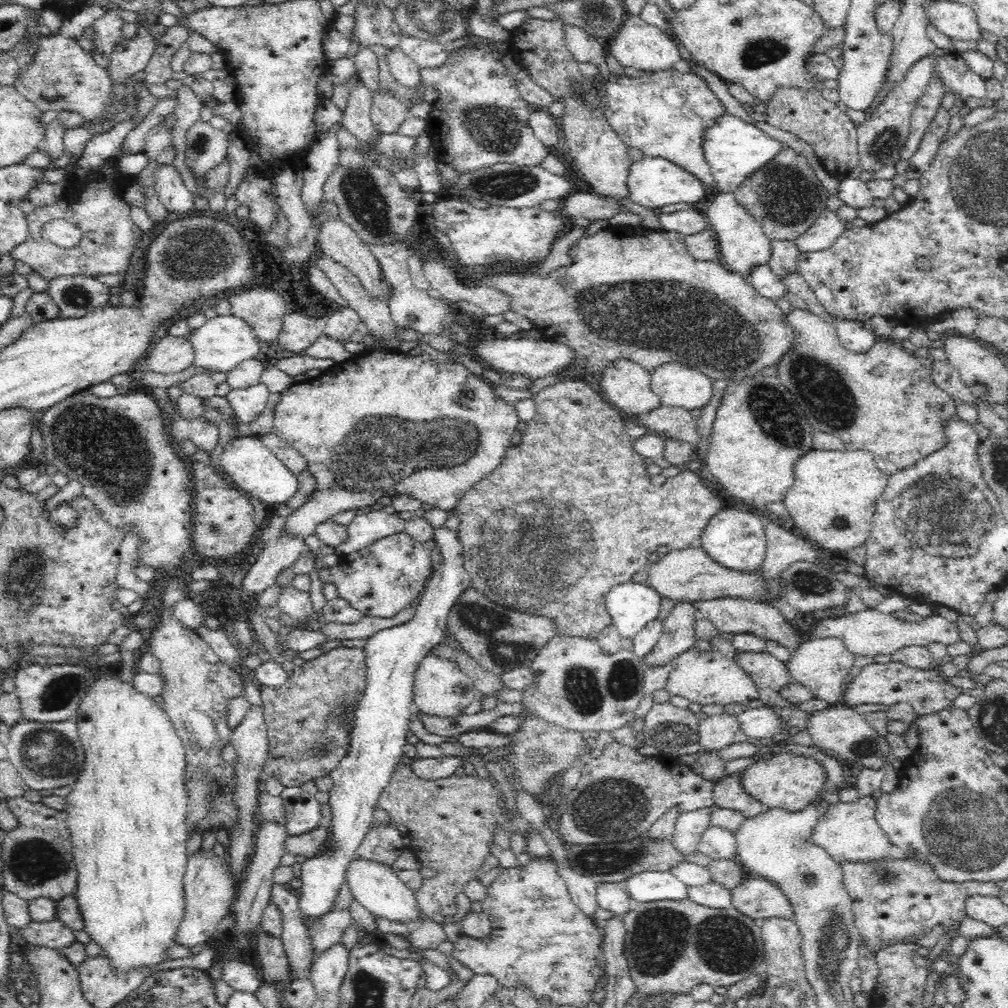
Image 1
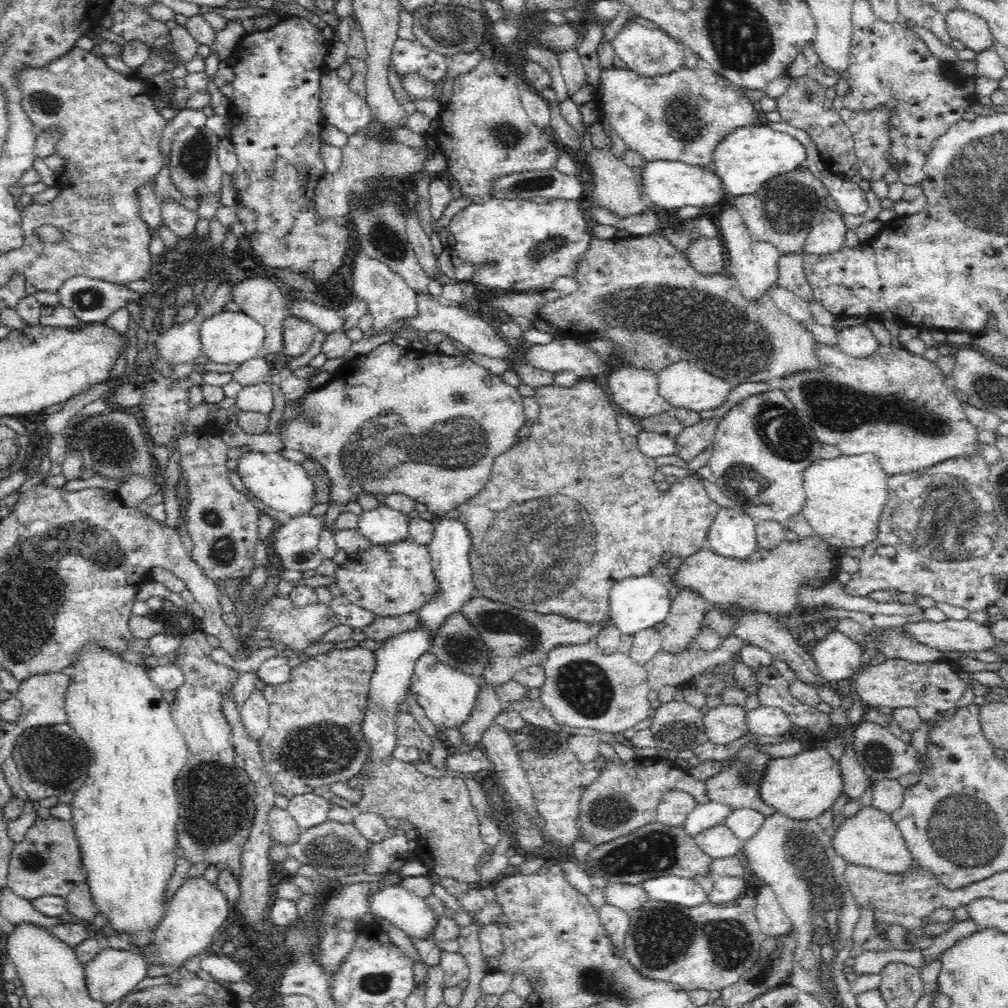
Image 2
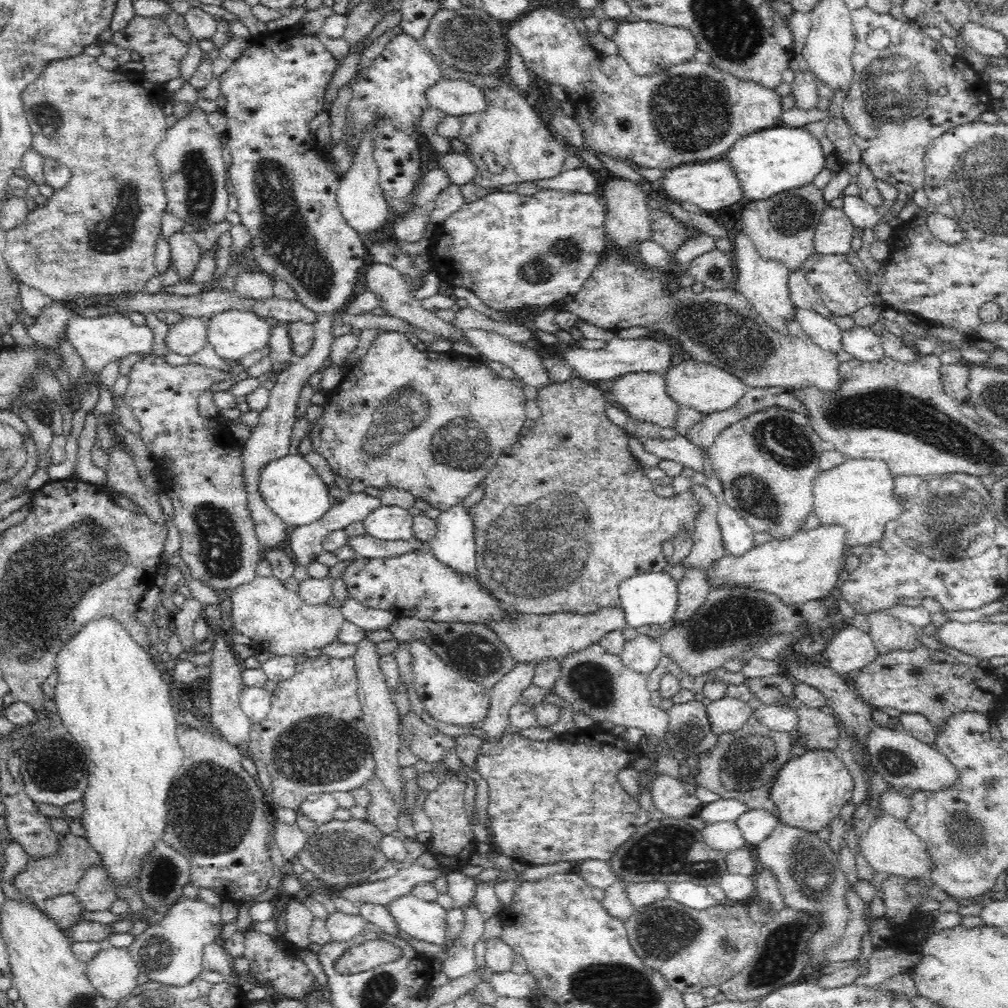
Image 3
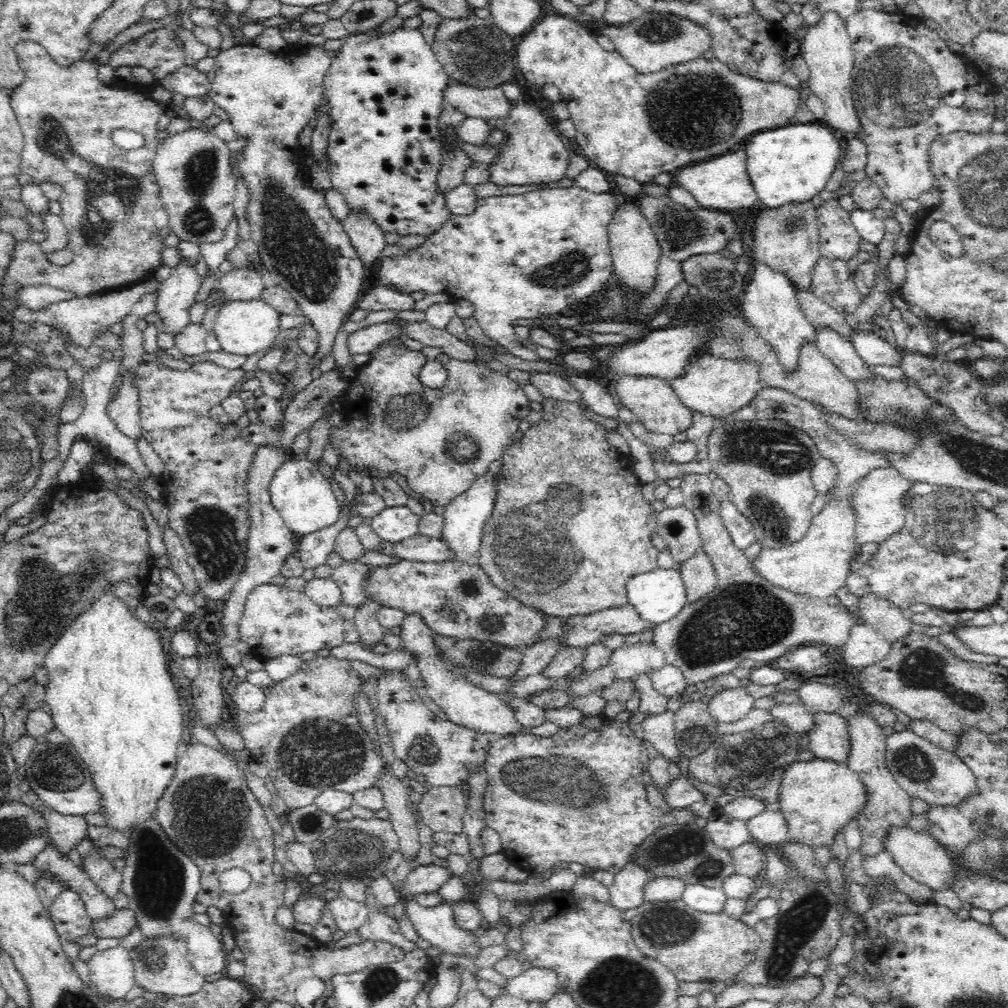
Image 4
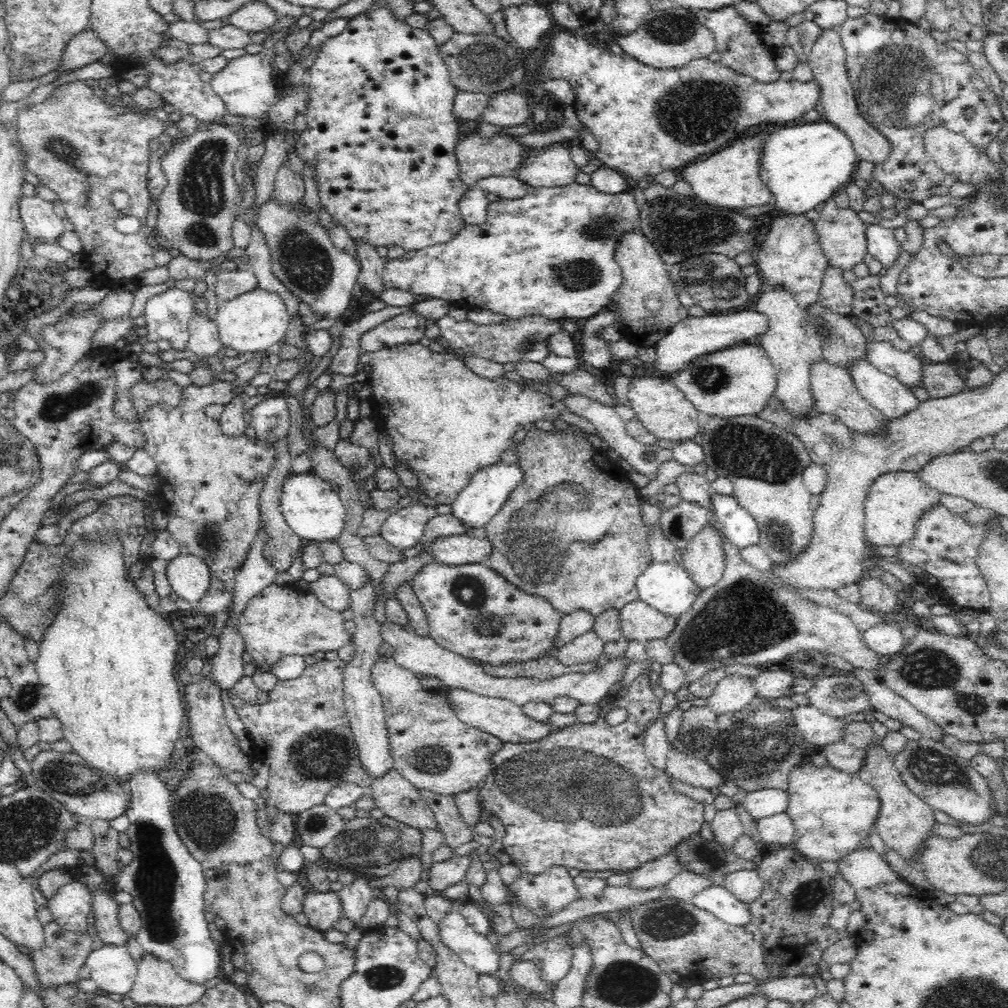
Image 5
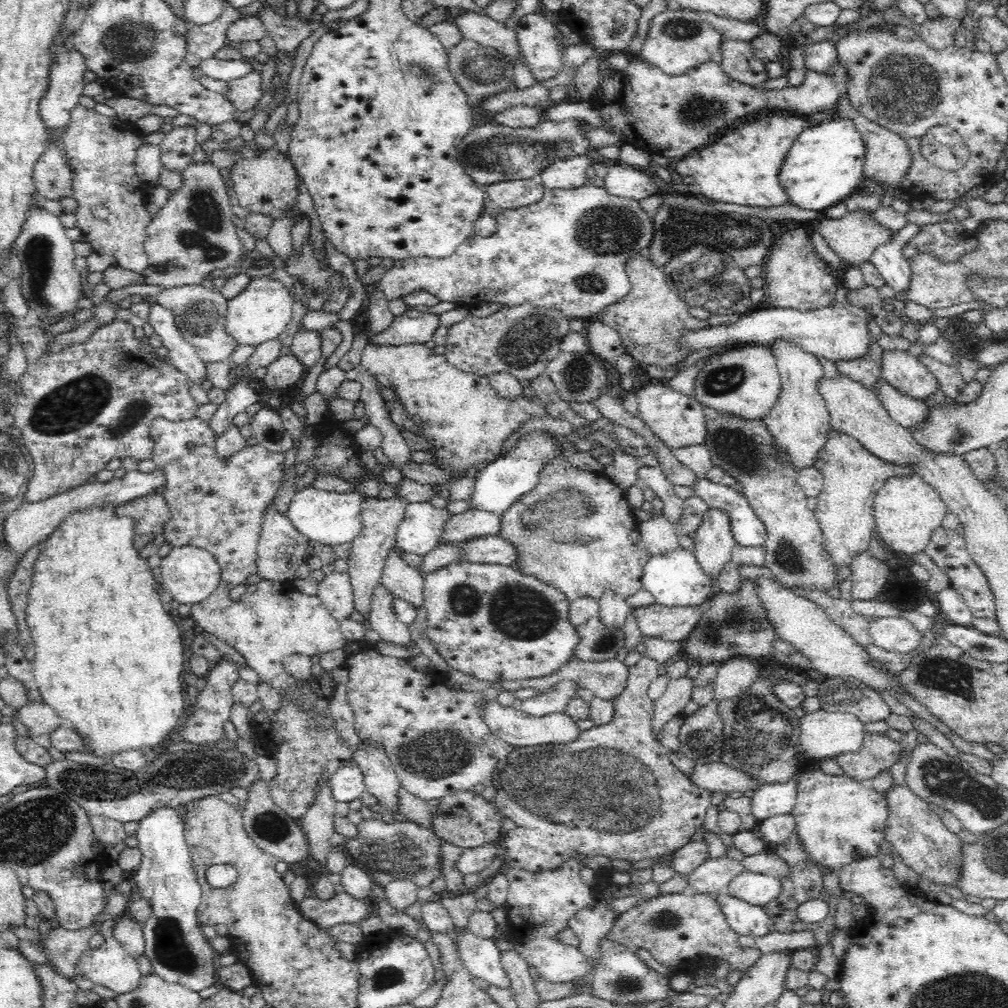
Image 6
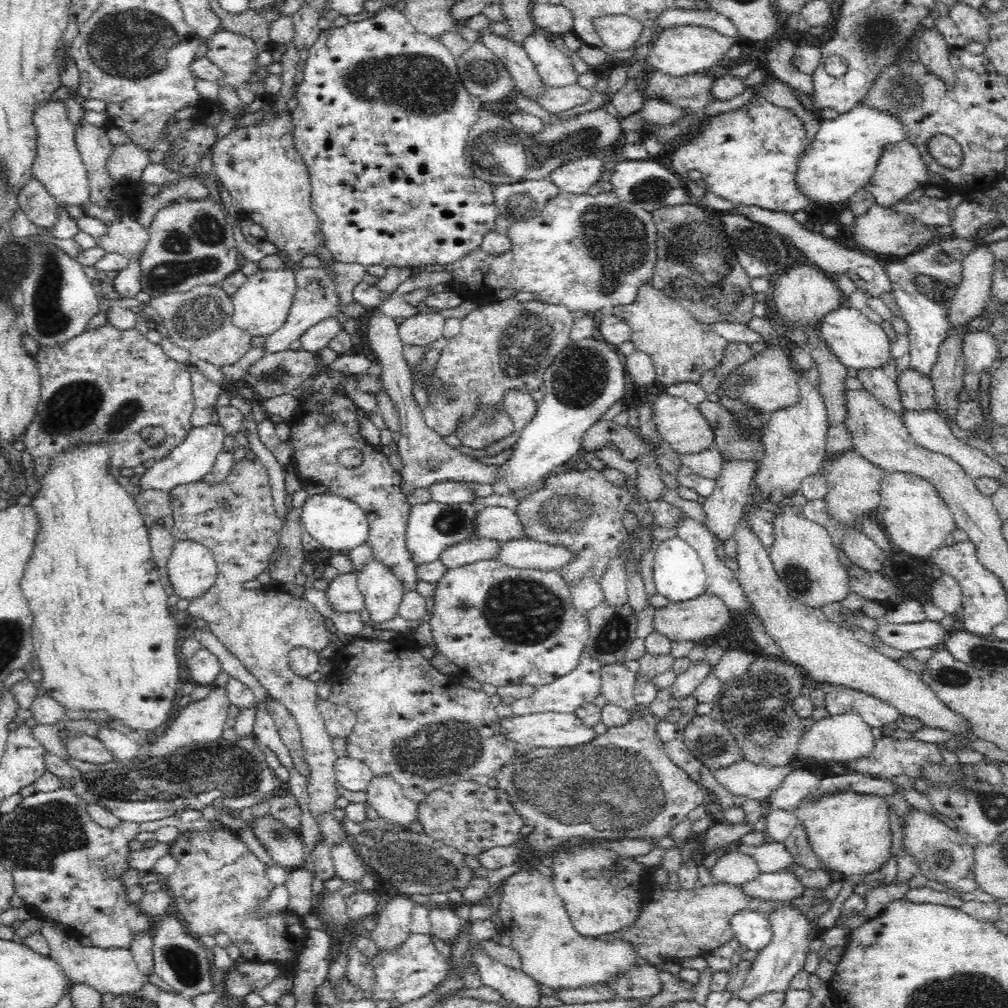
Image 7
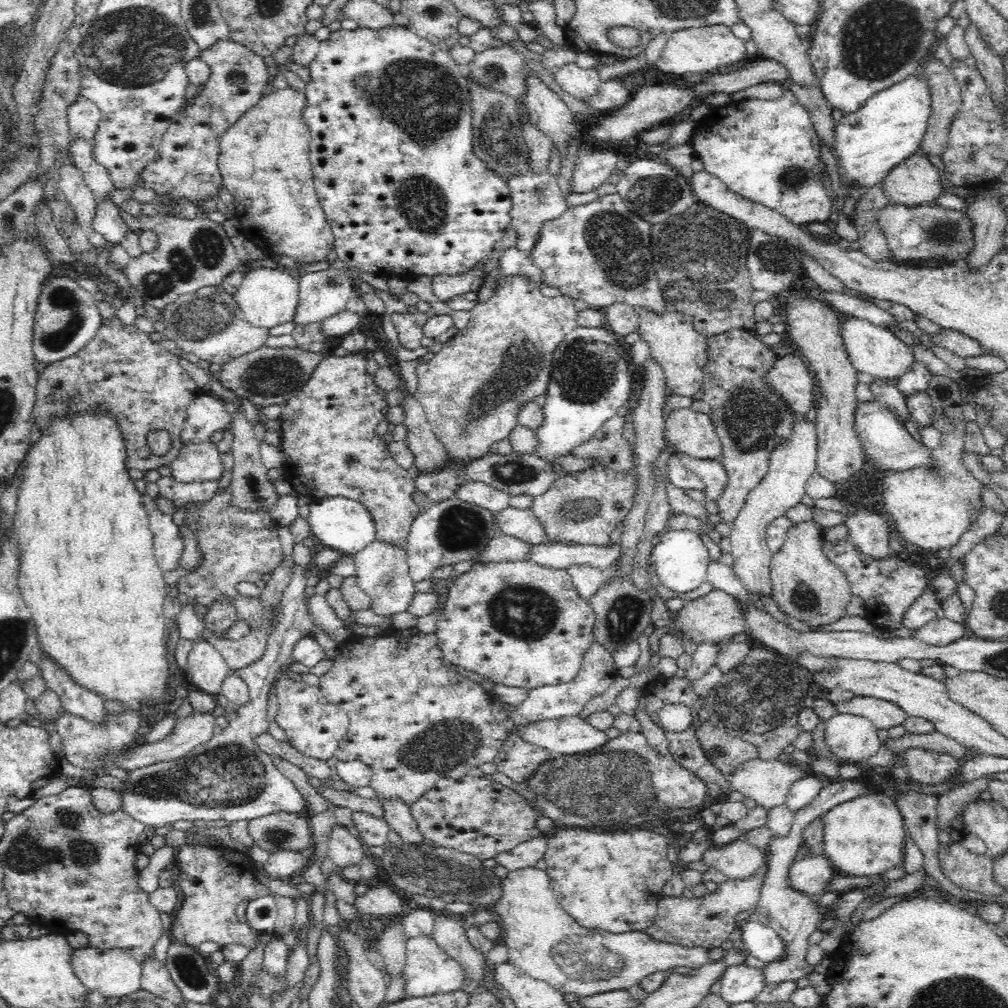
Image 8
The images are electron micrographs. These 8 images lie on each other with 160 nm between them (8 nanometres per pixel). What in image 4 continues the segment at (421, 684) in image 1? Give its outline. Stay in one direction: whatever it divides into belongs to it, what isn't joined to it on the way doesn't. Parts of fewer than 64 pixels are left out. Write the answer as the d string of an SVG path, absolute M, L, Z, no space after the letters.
M407 614L401 624L403 648L413 654L415 664L424 680L423 694L434 700L441 708L442 715L450 722L464 728L491 733L491 737L504 737L525 730L516 720L514 708L510 708L497 694L492 694L462 677L450 663L446 663L435 645L433 630L419 614Z

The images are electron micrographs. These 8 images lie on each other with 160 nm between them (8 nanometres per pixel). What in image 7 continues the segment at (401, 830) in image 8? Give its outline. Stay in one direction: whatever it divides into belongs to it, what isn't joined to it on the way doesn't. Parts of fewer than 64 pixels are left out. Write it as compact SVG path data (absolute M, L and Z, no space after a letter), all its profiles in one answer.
M374 776L366 794L366 805L372 806L382 821L397 829L408 830L410 824L418 819L418 804L406 798L402 788L390 776Z

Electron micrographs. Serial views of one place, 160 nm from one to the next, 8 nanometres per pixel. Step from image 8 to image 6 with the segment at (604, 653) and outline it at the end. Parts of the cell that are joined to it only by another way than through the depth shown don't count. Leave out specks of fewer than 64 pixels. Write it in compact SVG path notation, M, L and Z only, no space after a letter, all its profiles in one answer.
M575 680L556 682L551 688L535 697L516 699L514 707L530 716L542 717L546 714L564 713L568 702L578 696L581 686Z

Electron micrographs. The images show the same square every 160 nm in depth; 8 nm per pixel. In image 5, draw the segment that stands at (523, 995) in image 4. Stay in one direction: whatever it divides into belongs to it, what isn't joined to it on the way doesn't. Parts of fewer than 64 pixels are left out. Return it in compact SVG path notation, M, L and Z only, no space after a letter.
M544 942L533 946L522 955L523 961L541 960L541 979L546 982L558 982L570 970L573 948L563 943Z

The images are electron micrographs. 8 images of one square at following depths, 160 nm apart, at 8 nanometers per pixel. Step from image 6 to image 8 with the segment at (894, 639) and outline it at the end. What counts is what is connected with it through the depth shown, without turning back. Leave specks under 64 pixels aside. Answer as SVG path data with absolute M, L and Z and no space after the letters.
M946 617L936 618L922 628L913 629L913 637L930 646L946 646L964 635L970 635L964 623L954 622Z

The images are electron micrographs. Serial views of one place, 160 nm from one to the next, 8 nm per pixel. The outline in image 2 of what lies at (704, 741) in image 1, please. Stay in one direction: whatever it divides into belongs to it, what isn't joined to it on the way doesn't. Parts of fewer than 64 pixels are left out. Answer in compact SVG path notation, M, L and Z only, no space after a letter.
M720 704L710 708L703 716L703 730L708 741L714 744L728 744L749 733L746 709L737 704Z

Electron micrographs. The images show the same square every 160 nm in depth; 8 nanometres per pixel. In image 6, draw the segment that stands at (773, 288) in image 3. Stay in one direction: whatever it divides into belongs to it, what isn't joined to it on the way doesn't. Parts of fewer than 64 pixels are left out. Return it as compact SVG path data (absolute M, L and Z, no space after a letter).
M778 340L768 347L777 360L782 390L774 408L763 421L774 436L774 443L782 451L786 451L790 464L800 472L814 464L818 452L825 445L829 432L833 429L825 401L818 392L819 379L826 375L826 370L818 356L802 350L798 344Z

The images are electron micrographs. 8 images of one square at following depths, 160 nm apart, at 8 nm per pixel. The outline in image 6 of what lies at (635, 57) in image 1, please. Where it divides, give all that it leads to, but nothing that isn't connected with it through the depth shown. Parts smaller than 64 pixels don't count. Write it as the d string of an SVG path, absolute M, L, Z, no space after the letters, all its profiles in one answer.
M671 7L655 15L649 22L649 30L643 40L639 58L665 74L685 74L704 62L710 62L712 54L720 48L722 37L720 32L700 16L699 11Z

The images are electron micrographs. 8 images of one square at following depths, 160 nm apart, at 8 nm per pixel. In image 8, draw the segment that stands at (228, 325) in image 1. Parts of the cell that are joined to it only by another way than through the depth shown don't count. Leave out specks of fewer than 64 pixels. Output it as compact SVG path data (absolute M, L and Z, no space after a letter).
M269 263L246 273L238 292L233 296L246 322L251 326L269 330L293 320L299 302L299 280L292 278L284 269Z

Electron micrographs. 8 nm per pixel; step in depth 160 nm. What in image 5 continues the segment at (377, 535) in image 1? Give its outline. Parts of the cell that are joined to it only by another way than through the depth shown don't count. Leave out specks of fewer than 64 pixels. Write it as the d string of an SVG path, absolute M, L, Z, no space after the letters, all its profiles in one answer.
M412 493L412 502L388 516L380 528L380 535L404 552L420 542L428 521L436 515L436 507L418 502L416 493Z

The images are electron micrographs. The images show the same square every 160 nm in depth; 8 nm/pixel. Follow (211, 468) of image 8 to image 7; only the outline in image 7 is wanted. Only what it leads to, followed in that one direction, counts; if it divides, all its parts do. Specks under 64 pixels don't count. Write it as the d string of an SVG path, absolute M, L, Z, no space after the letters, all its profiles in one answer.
M210 423L200 428L193 428L178 446L140 475L140 484L136 485L136 488L141 491L158 489L169 492L178 485L204 478L213 467L217 454L223 449L224 438L226 438L226 431L220 424Z

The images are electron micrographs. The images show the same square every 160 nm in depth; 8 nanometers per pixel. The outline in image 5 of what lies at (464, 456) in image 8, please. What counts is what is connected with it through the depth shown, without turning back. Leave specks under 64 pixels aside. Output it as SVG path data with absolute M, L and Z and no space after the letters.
M445 314L444 316L442 316L442 318L440 318L437 321L438 327L440 327L441 336L443 338L446 338L446 340L450 342L450 345L453 347L452 351L456 353L456 356L458 356L460 353L462 353L462 355L467 355L468 353L474 353L474 355L476 356L480 356L488 360L493 360L494 362L498 362L500 364L506 364L510 362L513 363L514 365L520 360L526 360L530 362L541 362L541 360L544 360L544 357L547 357L551 353L548 347L548 341L550 340L550 336L552 336L552 334L555 334L556 332L562 331L564 323L565 322L560 319L544 318L543 316L538 316L538 315L530 315L530 316L524 316L522 318L514 318L510 322L502 322L502 324L492 324L491 326L478 326L474 324L474 322L470 322L468 320L466 320L465 322L456 322L456 320L448 314Z

